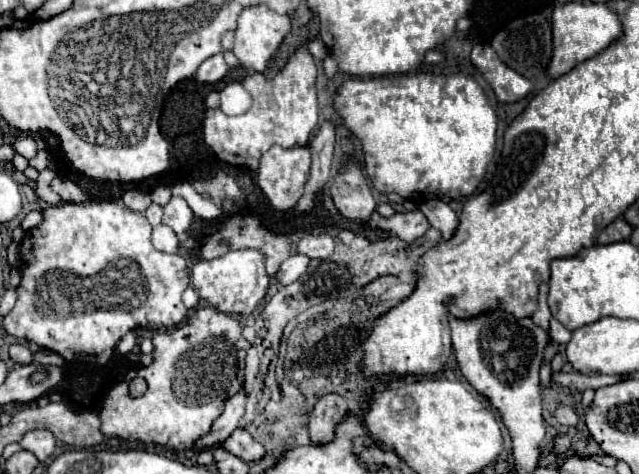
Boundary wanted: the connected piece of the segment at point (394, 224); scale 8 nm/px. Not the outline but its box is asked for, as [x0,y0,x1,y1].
[364,210,430,242]

